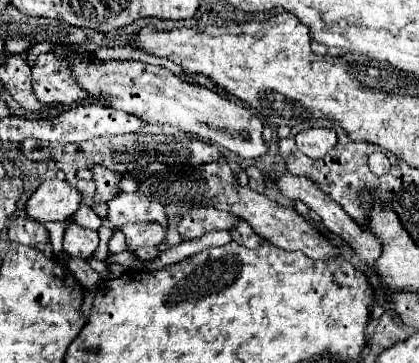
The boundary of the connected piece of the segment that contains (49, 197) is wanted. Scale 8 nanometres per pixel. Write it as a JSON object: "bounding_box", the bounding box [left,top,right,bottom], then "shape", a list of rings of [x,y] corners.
{"bounding_box":[27,180,81,222],"shape":[[[45,180],[27,202],[27,216],[37,222],[67,222],[81,206],[81,192],[65,180]]]}

